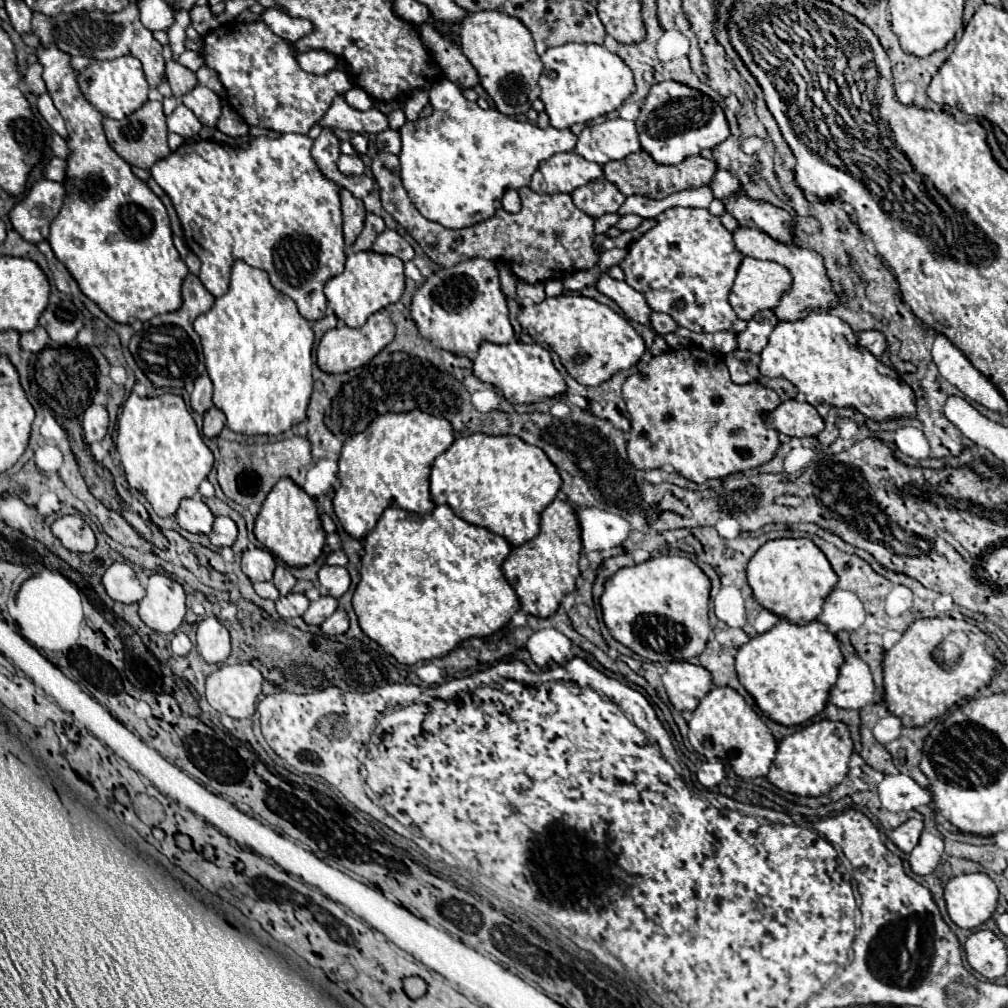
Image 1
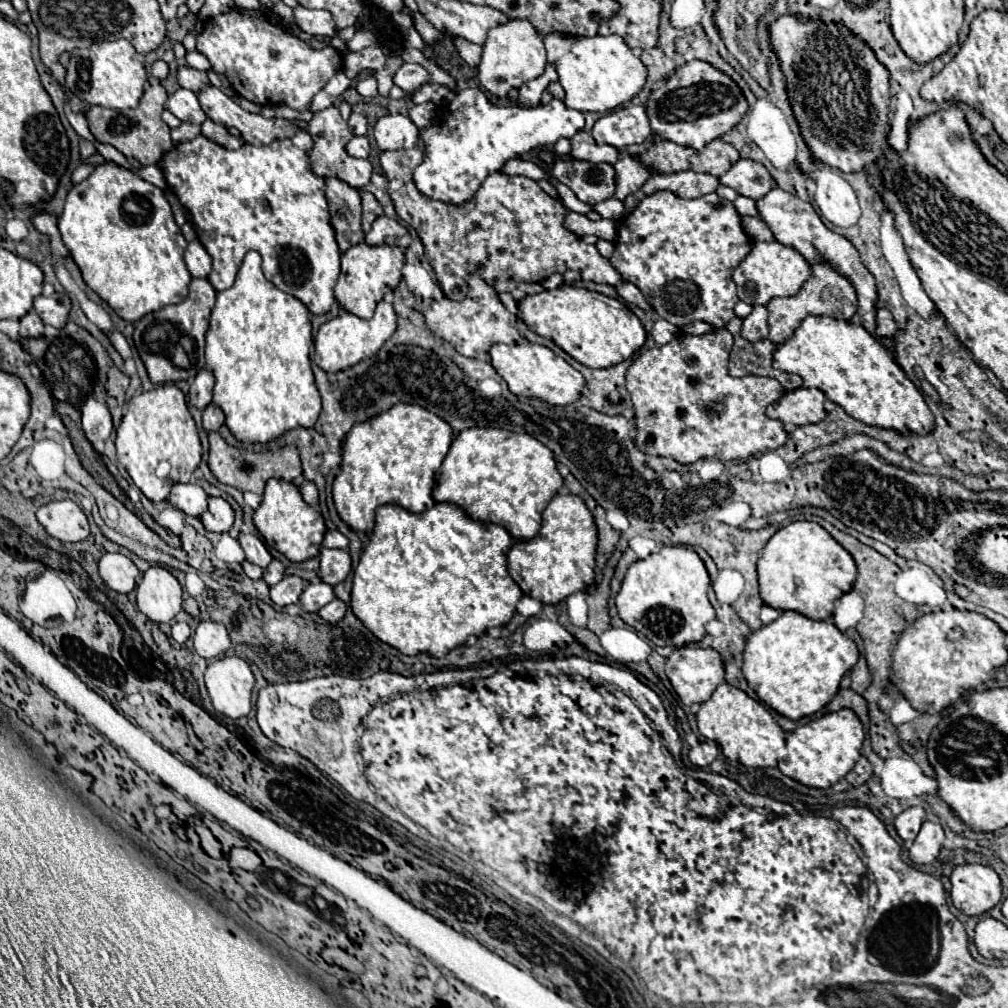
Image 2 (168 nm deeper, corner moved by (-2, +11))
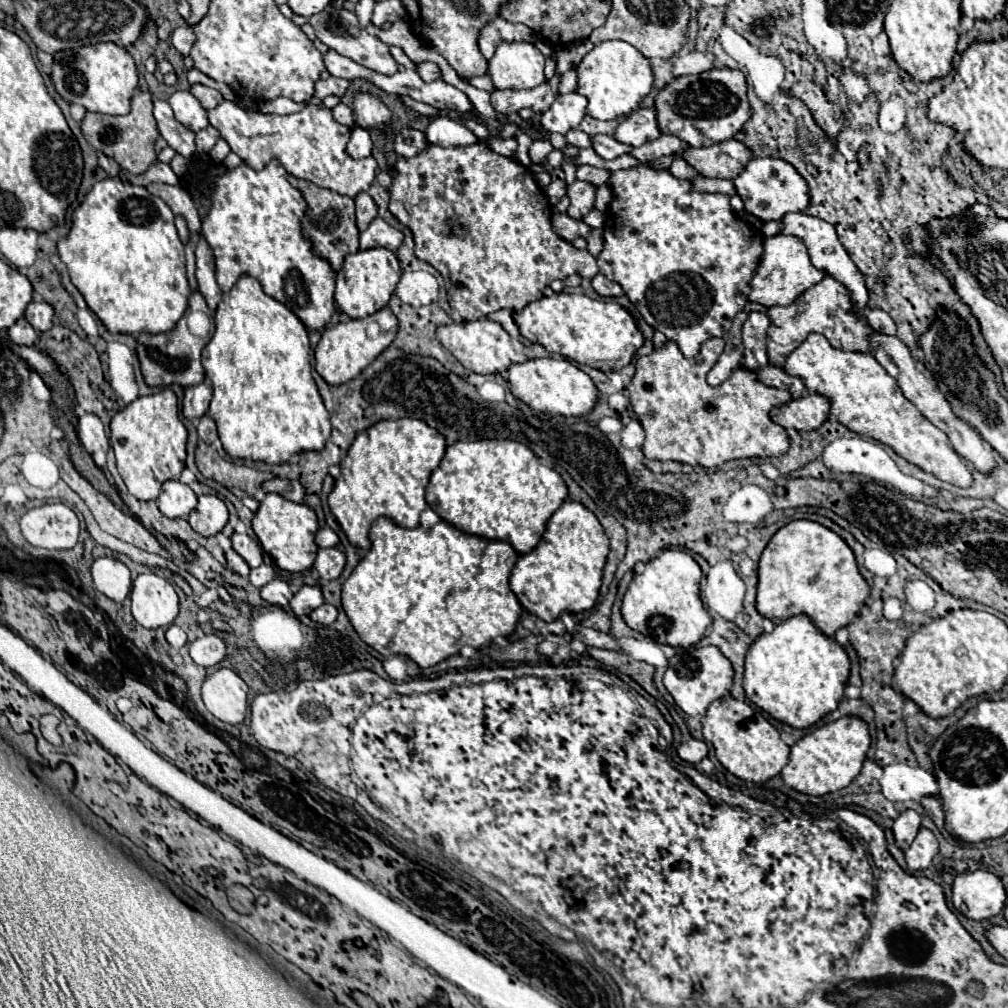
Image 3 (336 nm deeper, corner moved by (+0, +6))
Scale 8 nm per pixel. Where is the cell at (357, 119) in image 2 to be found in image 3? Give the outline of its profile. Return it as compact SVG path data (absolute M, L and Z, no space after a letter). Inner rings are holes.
M344 103L332 107L332 117L346 127L354 127L354 113L350 113L350 107L346 107Z

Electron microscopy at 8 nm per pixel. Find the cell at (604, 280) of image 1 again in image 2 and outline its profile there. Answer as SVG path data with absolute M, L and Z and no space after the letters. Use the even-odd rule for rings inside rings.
M420 148L412 150L386 150L380 154L384 176L388 178L388 194L394 202L396 214L416 228L428 262L436 272L442 292L452 300L466 296L468 274L480 274L496 292L512 292L520 282L542 282L550 274L578 270L584 280L620 286L626 280L612 268L596 246L582 242L580 236L564 226L568 208L562 198L552 198L534 180L526 176L508 176L494 172L484 180L476 200L464 208L452 208L428 200L416 192L412 170L420 164Z

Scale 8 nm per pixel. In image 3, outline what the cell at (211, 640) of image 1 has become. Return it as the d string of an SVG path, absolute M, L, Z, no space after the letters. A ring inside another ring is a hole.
M214 633L200 635L194 643L190 643L190 657L202 667L218 665L226 655L226 645Z

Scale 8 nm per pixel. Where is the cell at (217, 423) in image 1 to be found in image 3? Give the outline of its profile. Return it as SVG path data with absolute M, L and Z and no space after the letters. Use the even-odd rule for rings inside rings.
M204 415L200 421L198 421L198 437L206 443L206 445L210 445L210 443L214 443L216 439L218 439L218 433L216 433L216 423L208 417L208 415Z

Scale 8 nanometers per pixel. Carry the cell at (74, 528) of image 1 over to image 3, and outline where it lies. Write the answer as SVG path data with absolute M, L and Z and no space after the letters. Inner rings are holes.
M48 503L26 511L20 517L20 529L34 547L72 549L78 541L80 521L68 505Z

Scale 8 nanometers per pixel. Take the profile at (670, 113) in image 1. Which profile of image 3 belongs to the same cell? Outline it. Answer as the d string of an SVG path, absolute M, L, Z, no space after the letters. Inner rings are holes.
M712 69L700 75L678 77L656 97L660 131L680 137L690 147L708 147L732 139L742 131L750 115L752 109L746 97L746 77L738 69Z

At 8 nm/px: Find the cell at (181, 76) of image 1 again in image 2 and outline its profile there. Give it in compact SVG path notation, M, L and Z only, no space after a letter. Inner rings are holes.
M182 66L182 68L178 68L178 84L182 88L198 92L200 88L208 86L208 76L202 70L196 70L196 68L190 68L190 66Z

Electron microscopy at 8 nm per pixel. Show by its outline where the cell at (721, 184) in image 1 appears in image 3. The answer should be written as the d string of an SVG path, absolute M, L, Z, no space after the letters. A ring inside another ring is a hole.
M754 157L746 165L746 169L734 179L734 185L746 205L746 211L756 215L760 221L782 219L786 213L800 213L810 203L810 189L806 179L784 159Z

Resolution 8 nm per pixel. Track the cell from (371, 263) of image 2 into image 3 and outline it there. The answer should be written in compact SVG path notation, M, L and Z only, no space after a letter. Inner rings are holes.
M374 247L368 251L356 251L356 253L346 257L344 267L336 273L334 299L336 299L338 307L348 317L352 317L352 319L368 317L368 315L372 315L378 309L388 305L400 275L402 275L402 269L400 269L400 263L392 251L388 251L384 247Z

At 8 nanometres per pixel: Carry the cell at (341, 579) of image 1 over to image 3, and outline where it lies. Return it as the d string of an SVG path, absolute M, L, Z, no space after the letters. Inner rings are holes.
M330 547L330 549L318 549L318 555L316 555L316 561L314 561L314 567L320 575L320 579L336 579L342 569L346 565L346 557L340 549L336 547Z

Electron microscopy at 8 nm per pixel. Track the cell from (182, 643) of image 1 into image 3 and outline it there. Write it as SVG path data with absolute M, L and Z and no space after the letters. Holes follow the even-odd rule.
M170 625L168 631L166 631L166 641L172 647L176 647L176 649L184 647L186 645L186 633L184 633L184 629L180 629L178 625Z

